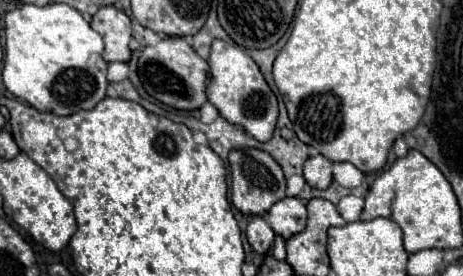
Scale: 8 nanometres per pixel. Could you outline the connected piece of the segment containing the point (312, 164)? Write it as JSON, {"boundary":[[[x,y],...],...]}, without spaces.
{"boundary":[[[315,156],[315,158],[309,158],[303,166],[303,176],[307,180],[309,186],[313,188],[327,188],[331,182],[333,182],[333,176],[331,176],[331,166],[333,162],[327,160],[325,156]]]}

